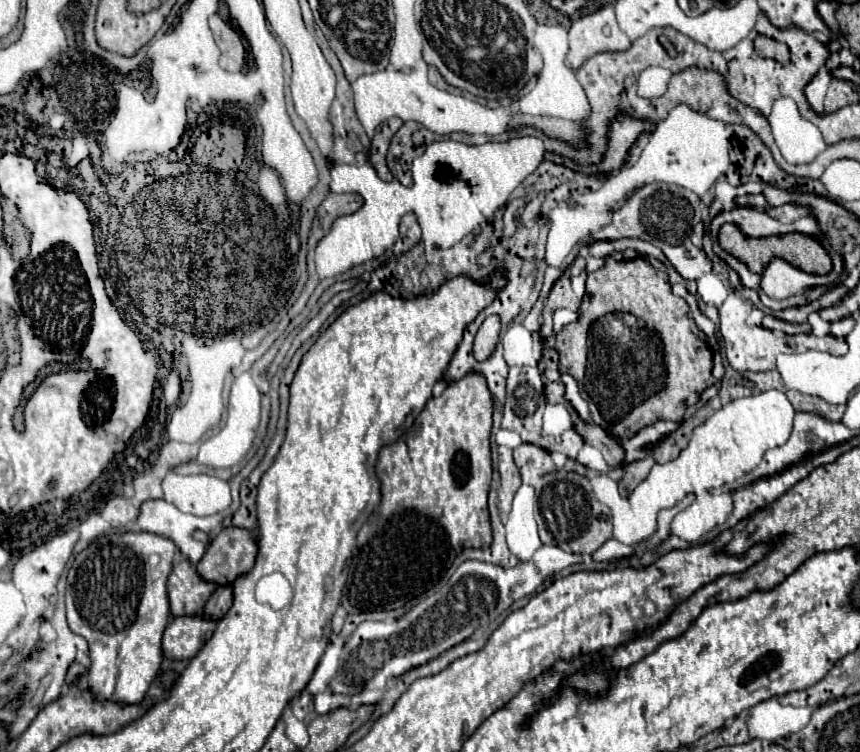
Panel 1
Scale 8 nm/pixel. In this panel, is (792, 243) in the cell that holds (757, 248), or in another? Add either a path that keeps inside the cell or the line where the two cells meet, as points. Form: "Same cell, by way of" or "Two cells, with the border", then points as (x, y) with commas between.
Same cell, by way of (774, 243)

